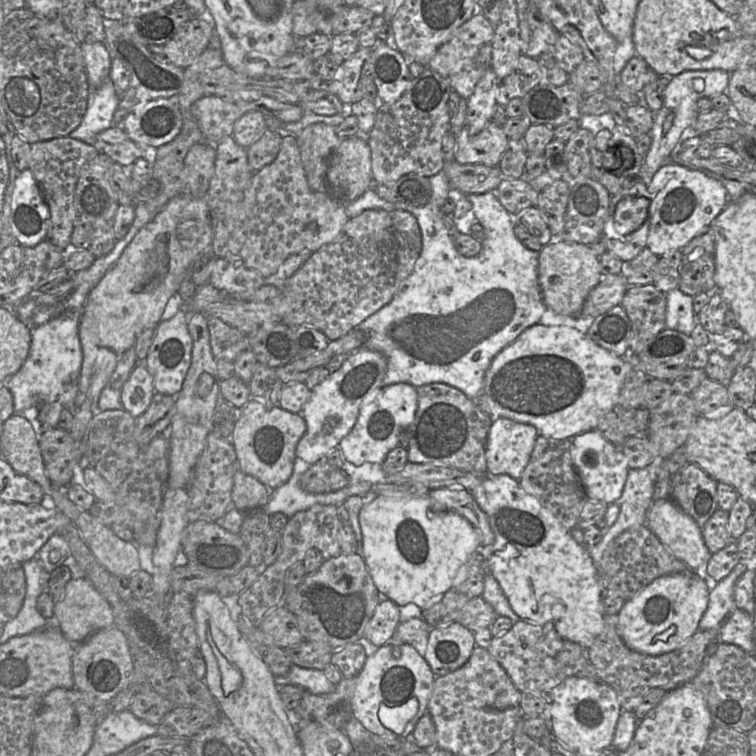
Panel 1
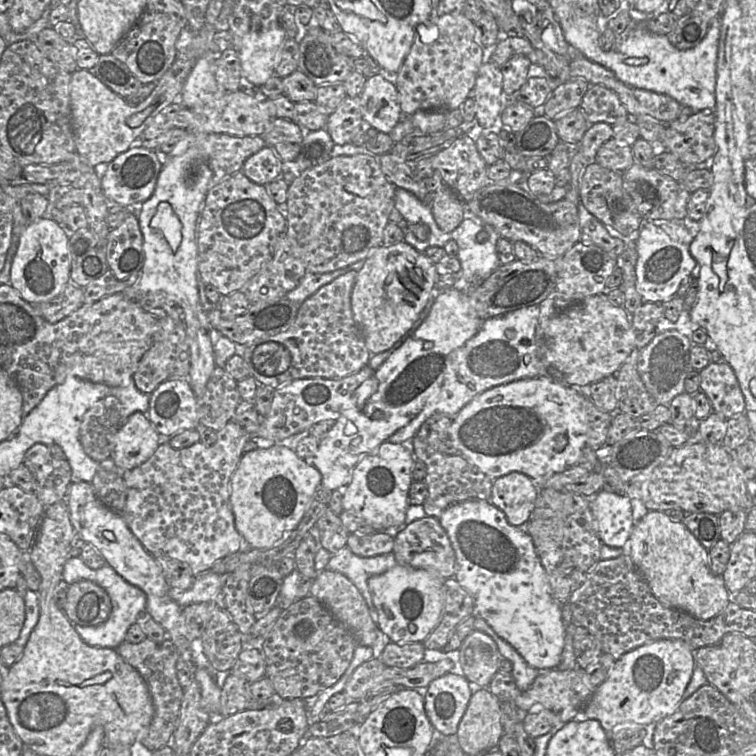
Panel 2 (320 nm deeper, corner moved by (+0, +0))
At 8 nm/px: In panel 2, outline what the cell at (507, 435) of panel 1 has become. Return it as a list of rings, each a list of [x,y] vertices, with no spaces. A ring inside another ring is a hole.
[[[511,472],[492,482],[490,501],[505,514],[509,524],[525,527],[534,509],[538,489],[527,475]]]

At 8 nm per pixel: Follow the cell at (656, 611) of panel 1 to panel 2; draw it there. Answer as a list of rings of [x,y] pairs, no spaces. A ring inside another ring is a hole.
[[[663,639],[637,647],[617,659],[607,677],[598,686],[588,702],[584,713],[578,713],[576,721],[597,720],[611,741],[612,730],[618,724],[634,722],[649,725],[672,715],[682,702],[685,689],[692,677],[695,667],[695,651],[685,642],[676,639]]]

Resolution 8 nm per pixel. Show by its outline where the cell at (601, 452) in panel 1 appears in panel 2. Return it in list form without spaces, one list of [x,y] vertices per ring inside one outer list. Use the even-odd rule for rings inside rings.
[[[599,491],[590,503],[595,531],[601,542],[614,548],[623,548],[634,527],[631,499],[625,495]]]

